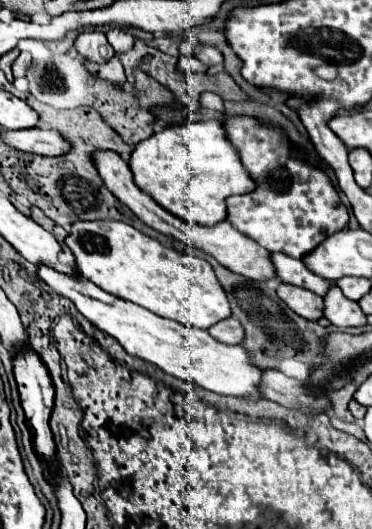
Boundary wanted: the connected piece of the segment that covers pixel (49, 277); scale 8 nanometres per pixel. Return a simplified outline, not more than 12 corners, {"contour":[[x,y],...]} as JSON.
{"contour":[[44,263],[36,273],[126,353],[220,395],[260,397],[242,345]]}

